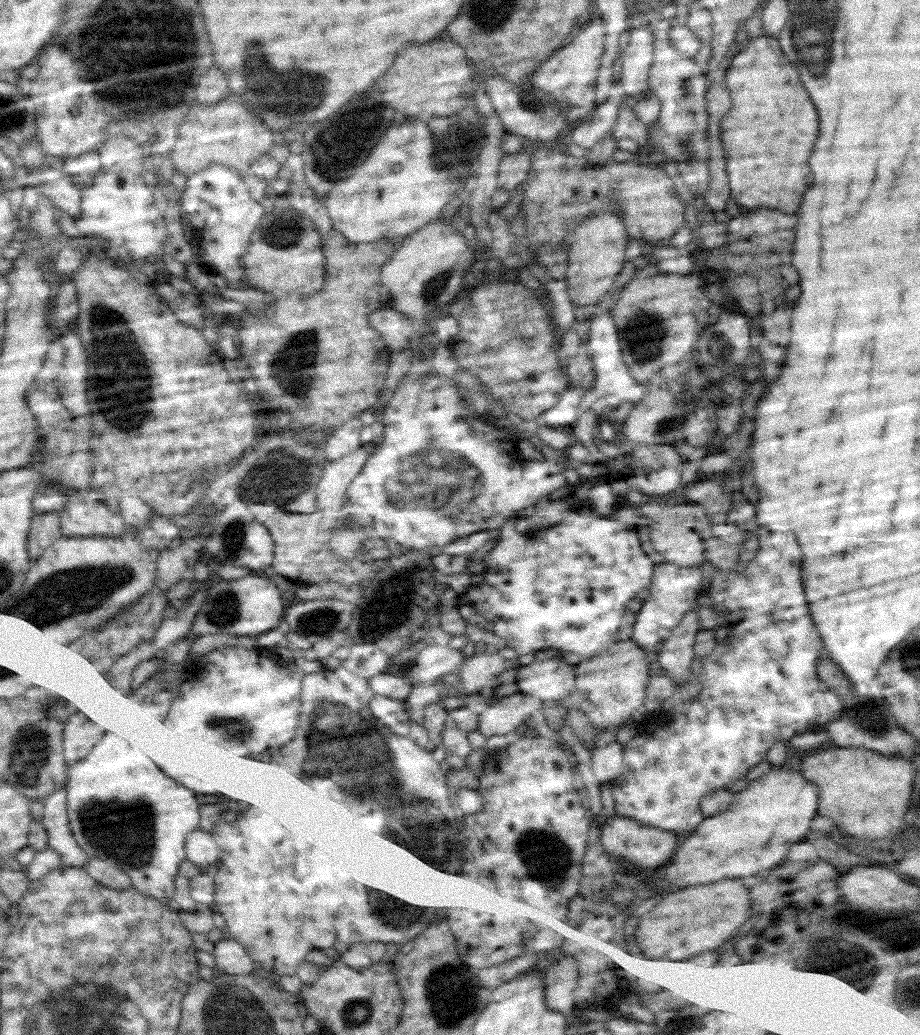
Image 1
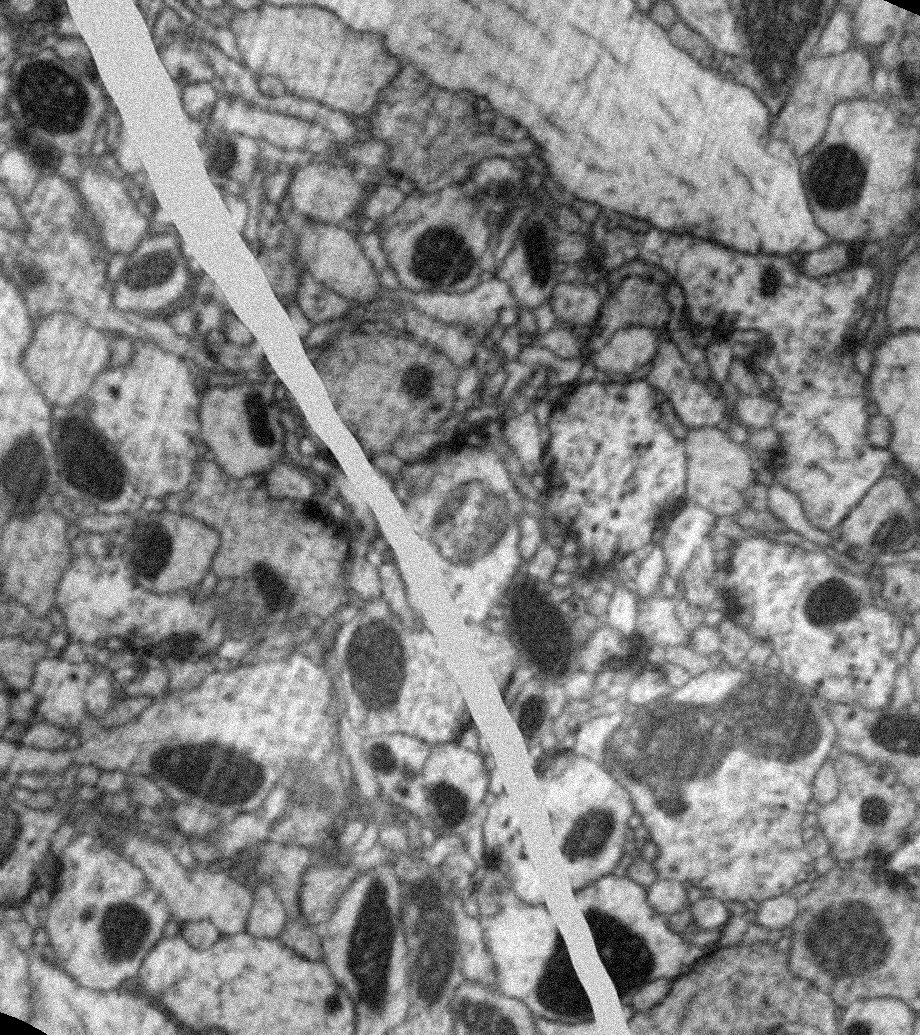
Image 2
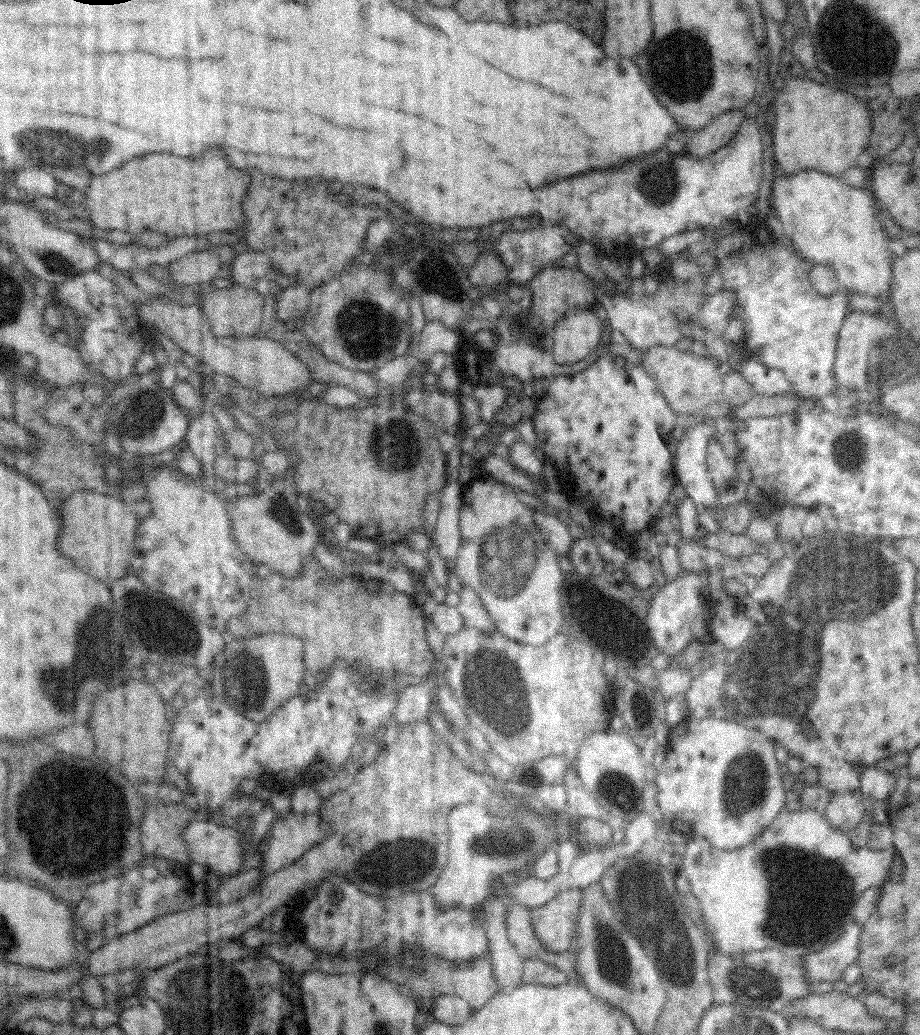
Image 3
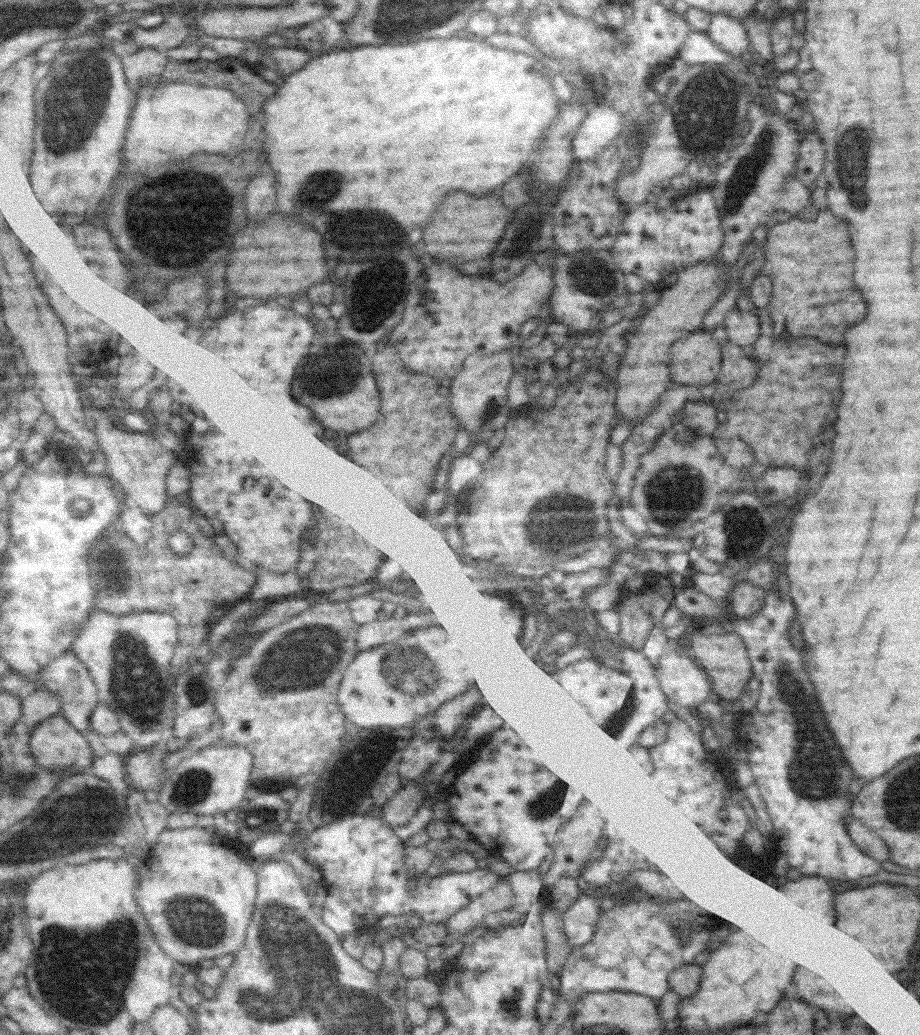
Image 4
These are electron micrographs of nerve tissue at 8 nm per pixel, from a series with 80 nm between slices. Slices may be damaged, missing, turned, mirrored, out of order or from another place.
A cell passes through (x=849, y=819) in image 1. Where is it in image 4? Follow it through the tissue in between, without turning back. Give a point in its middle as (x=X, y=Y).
(x=876, y=926)

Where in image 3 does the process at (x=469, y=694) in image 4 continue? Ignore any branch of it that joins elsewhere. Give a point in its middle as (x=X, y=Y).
(x=552, y=530)

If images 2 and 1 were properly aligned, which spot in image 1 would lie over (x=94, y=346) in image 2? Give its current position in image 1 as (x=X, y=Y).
(x=452, y=96)

